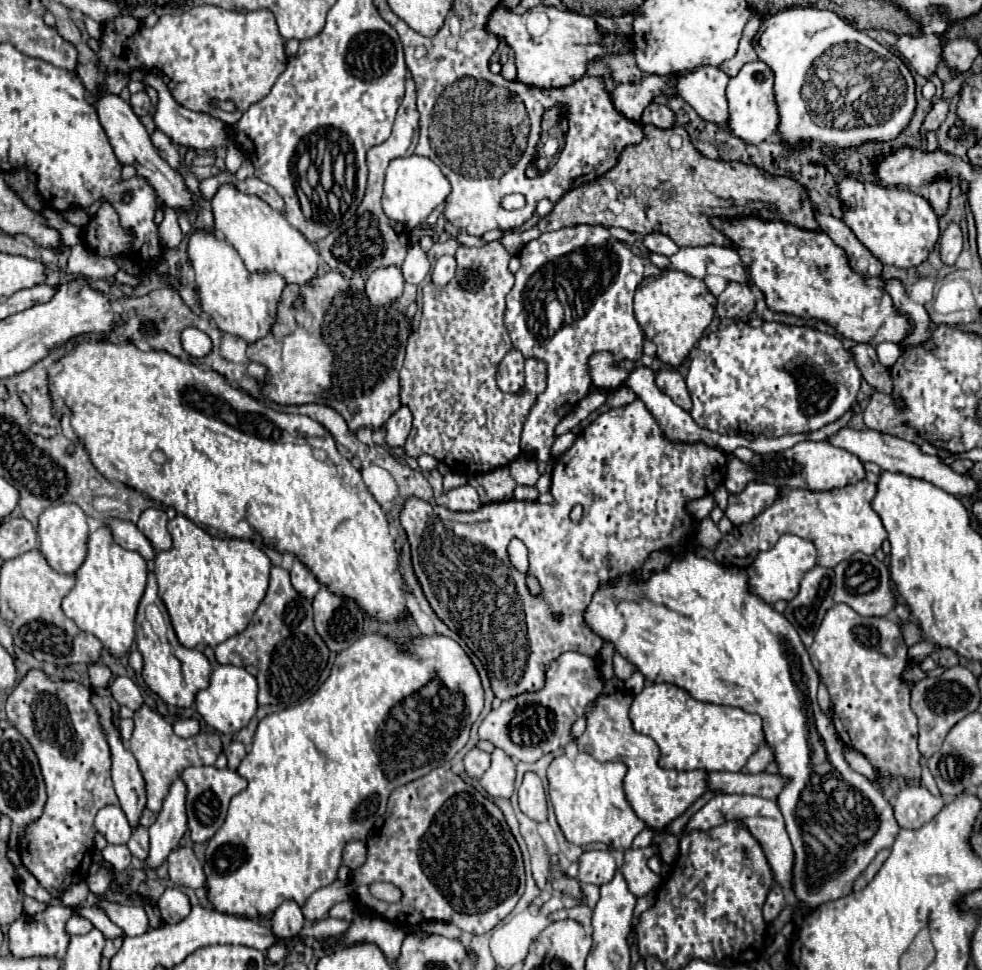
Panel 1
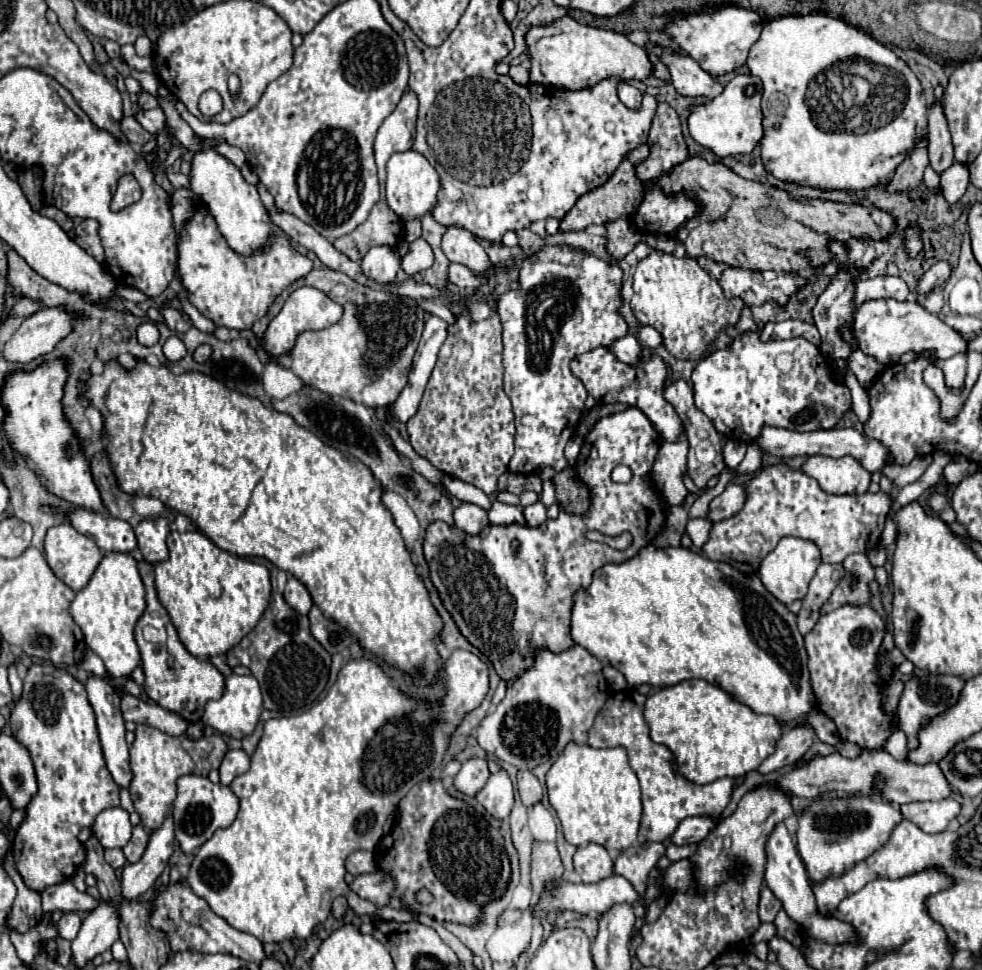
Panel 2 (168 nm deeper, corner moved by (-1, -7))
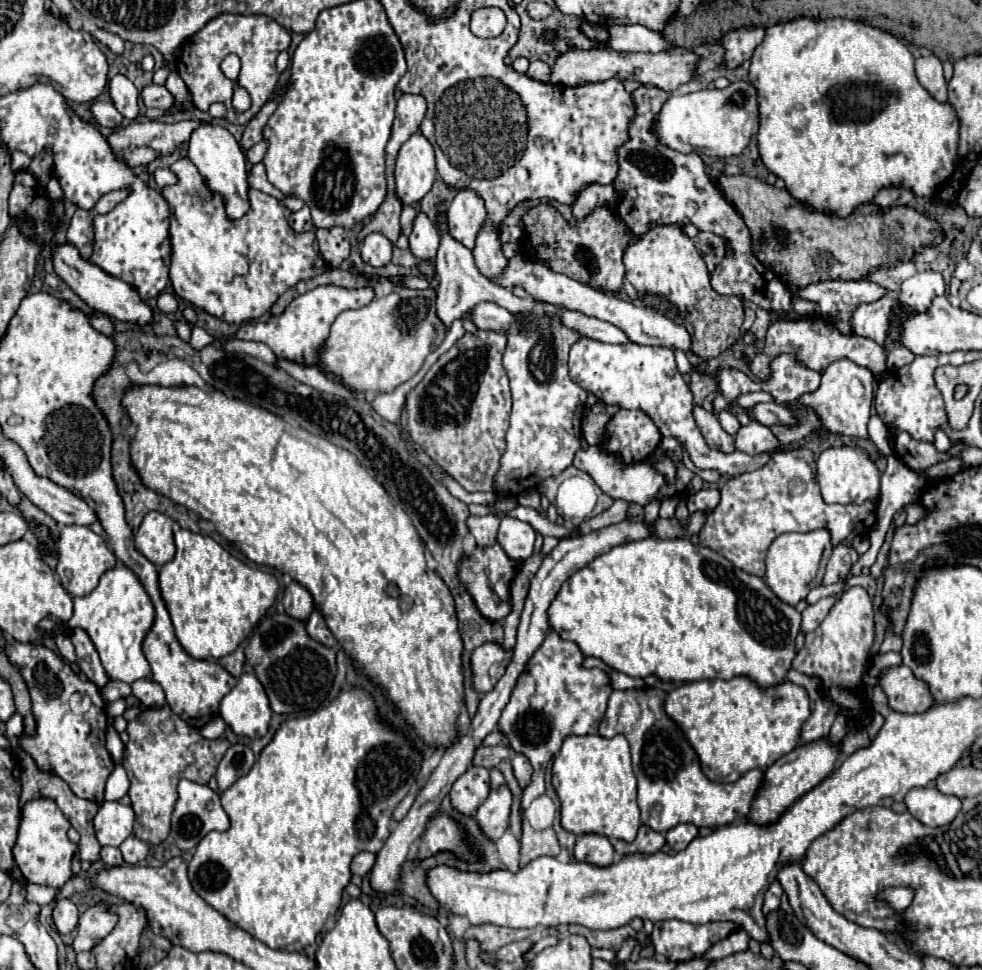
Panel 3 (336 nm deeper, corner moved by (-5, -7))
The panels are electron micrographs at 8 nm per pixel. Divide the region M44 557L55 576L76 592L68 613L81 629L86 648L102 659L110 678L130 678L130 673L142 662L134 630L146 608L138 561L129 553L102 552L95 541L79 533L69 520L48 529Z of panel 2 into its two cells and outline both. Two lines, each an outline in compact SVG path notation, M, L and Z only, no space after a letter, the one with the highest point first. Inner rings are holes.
M69 520L59 523L59 525L51 526L44 537L44 557L47 560L47 564L51 567L55 576L75 592L87 586L91 575L93 575L101 558L103 558L103 554L104 552L97 547L95 541L79 533L69 523Z
M104 552L87 586L77 591L72 603L69 604L69 616L81 629L86 648L102 659L110 678L130 678L130 673L141 665L142 659L135 641L134 630L145 608L146 591L139 573L138 561L135 561L129 553L122 552Z

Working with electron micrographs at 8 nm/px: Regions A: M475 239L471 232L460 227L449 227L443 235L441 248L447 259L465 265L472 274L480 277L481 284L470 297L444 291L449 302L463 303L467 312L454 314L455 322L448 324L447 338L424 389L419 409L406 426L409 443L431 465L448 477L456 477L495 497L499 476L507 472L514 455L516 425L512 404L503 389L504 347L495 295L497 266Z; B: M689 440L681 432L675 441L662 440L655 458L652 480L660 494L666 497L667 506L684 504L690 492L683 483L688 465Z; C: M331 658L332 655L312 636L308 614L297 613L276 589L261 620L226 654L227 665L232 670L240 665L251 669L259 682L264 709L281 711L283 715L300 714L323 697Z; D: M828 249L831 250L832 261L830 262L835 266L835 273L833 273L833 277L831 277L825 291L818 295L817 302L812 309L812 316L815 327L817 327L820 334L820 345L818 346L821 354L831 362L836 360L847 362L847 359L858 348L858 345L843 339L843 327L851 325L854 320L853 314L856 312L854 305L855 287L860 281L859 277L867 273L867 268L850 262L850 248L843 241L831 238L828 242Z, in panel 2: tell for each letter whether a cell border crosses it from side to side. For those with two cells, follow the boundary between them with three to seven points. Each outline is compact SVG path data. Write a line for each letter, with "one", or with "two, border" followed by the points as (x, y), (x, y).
A: one
B: one
C: one
D: one

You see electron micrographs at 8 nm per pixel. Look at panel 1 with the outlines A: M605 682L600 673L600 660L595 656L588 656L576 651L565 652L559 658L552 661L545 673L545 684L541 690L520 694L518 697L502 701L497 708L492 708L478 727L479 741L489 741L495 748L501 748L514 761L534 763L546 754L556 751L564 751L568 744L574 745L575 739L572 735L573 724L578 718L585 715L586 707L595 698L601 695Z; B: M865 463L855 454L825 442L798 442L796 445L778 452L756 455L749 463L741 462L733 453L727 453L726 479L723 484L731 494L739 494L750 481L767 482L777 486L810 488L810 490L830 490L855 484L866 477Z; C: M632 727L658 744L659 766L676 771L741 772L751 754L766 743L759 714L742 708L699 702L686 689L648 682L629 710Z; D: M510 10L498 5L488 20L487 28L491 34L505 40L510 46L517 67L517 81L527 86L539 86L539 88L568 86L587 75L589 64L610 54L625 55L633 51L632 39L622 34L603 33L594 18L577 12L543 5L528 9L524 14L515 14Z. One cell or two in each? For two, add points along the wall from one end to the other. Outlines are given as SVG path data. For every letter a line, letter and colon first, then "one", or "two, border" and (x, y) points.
A: one
B: one
C: one
D: one

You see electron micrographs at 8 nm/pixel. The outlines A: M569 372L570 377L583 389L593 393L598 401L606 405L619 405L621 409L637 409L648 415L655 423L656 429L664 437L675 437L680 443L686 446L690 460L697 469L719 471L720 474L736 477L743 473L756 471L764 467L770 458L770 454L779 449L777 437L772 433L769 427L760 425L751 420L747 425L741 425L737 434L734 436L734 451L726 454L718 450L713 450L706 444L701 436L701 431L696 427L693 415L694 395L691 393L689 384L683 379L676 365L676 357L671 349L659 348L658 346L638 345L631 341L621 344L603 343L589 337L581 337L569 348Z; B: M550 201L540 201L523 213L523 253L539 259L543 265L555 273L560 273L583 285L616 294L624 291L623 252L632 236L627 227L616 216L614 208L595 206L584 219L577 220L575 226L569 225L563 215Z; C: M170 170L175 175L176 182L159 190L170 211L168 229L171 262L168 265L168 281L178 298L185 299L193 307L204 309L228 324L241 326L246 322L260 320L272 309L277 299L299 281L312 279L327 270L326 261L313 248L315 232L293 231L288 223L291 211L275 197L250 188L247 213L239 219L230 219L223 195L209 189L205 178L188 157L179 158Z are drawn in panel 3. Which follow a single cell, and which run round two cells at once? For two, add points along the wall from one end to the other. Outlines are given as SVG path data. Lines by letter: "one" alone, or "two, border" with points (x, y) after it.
A: two, border (735, 449), (747, 454), (765, 451), (769, 455)
B: one
C: one

